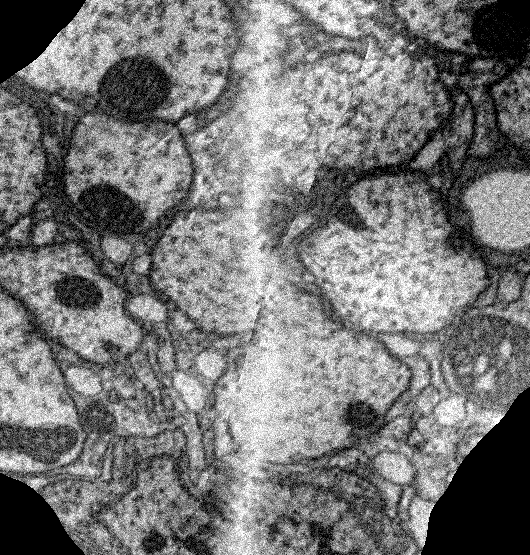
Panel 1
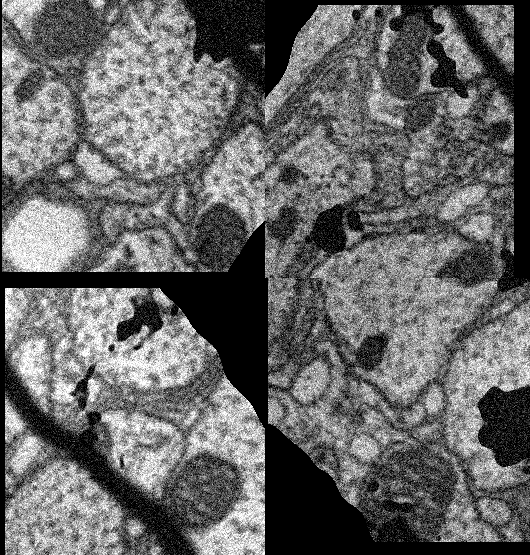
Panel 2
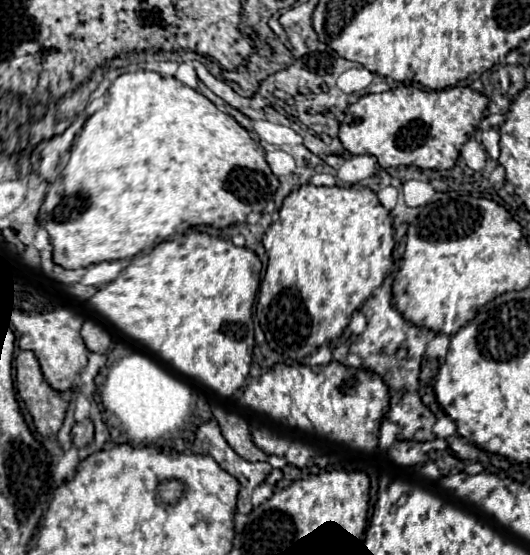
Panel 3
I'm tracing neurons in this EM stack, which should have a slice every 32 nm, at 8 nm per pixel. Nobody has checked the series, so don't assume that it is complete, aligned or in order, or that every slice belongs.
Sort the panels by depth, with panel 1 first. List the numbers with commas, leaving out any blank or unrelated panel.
1, 3, 2

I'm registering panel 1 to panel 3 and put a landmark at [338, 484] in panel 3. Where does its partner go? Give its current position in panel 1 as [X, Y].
[416, 20]

